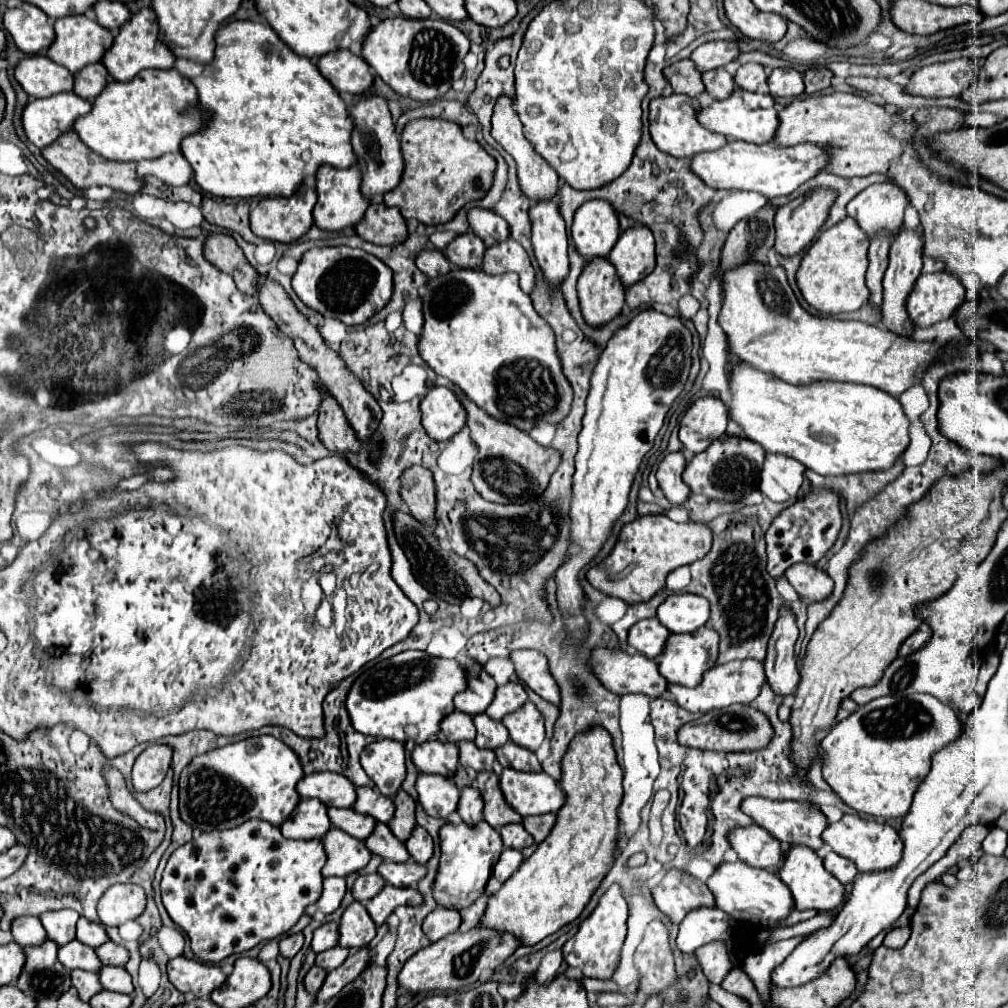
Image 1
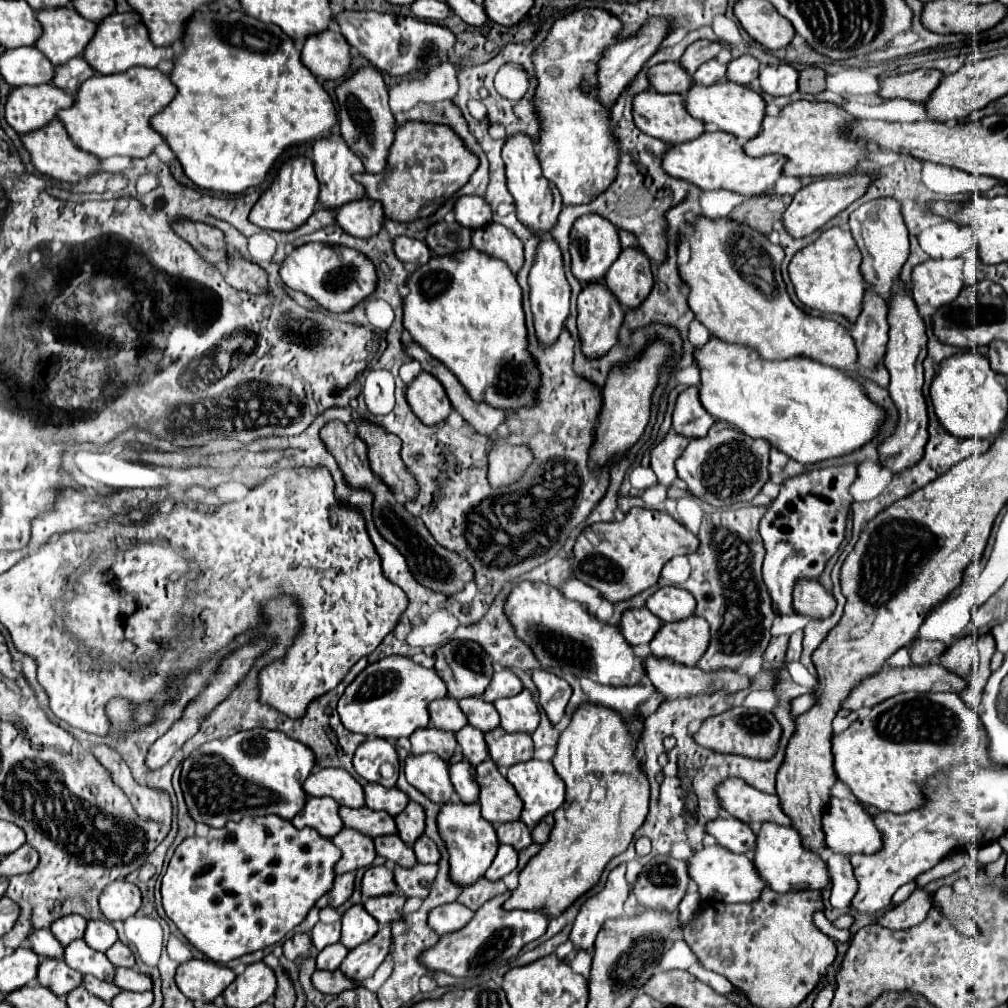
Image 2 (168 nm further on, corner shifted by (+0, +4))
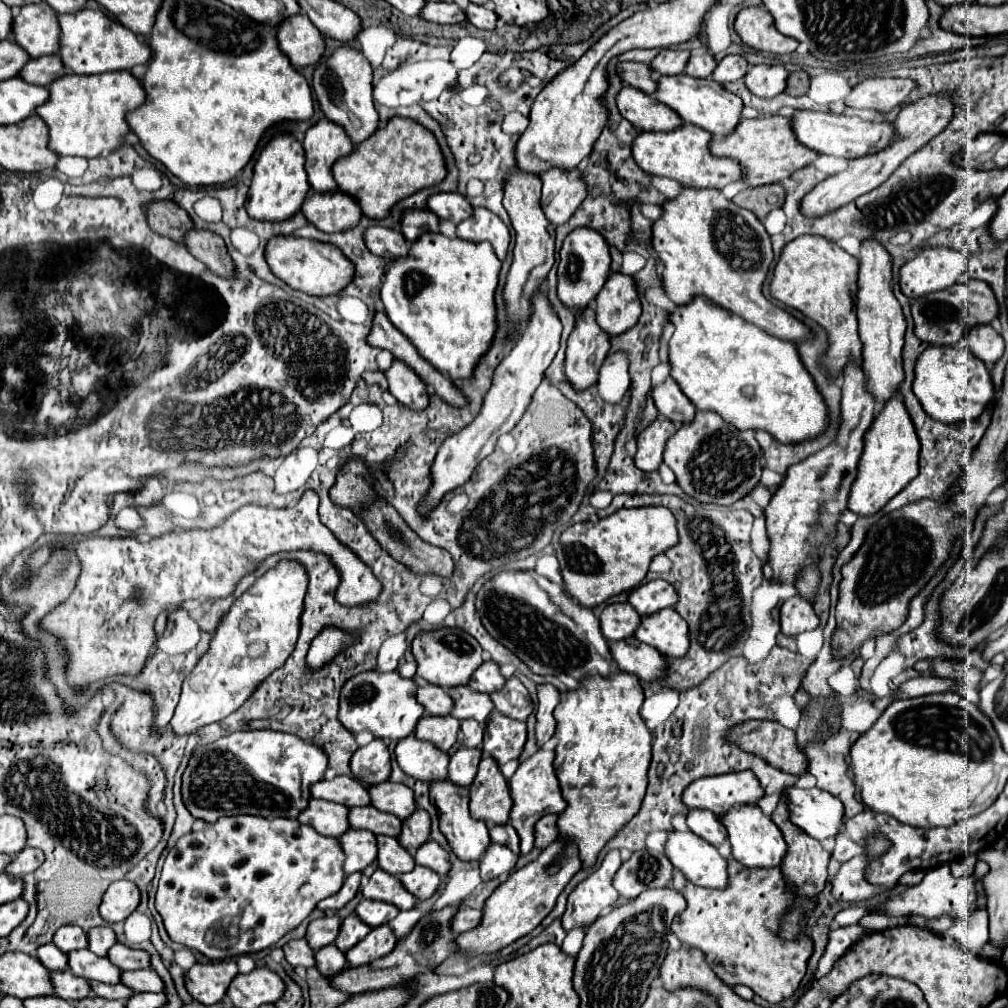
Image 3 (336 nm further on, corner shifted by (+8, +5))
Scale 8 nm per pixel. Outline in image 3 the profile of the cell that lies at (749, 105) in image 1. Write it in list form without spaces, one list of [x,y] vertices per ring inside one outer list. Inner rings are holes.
[[[686,73],[680,75],[660,75],[658,87],[654,93],[654,99],[660,103],[672,107],[682,121],[698,125],[706,131],[710,131],[712,139],[722,140],[740,121],[742,113],[742,99],[730,91],[726,91],[720,83],[708,81],[708,79],[696,79]]]

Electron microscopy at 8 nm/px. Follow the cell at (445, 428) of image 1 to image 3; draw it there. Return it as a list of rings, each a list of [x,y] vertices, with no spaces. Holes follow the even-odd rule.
[[[394,359],[392,365],[384,371],[384,377],[388,381],[388,391],[408,409],[422,411],[428,405],[430,397],[422,379],[402,361]]]

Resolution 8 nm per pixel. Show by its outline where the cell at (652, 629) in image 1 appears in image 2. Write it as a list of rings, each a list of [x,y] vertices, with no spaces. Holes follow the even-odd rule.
[[[634,608],[622,614],[620,632],[628,644],[638,646],[638,644],[648,644],[660,626],[662,622],[648,608]]]

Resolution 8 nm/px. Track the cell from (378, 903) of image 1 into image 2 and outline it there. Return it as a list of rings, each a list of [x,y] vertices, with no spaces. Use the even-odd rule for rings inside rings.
[[[384,894],[384,896],[374,896],[364,902],[364,908],[368,914],[372,914],[380,924],[390,924],[396,918],[402,918],[402,908],[404,908],[406,898],[402,894]]]

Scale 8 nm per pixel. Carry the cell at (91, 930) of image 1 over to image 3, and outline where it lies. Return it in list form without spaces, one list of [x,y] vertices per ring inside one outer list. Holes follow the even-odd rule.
[[[104,925],[104,927],[94,927],[92,931],[88,931],[88,939],[90,939],[90,951],[96,955],[108,955],[110,947],[118,941],[116,933],[112,931],[112,927]]]

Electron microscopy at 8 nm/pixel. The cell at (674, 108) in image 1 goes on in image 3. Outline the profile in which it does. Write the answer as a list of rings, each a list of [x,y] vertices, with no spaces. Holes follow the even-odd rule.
[[[630,85],[616,95],[616,105],[624,119],[640,131],[672,131],[682,123],[676,111]]]

